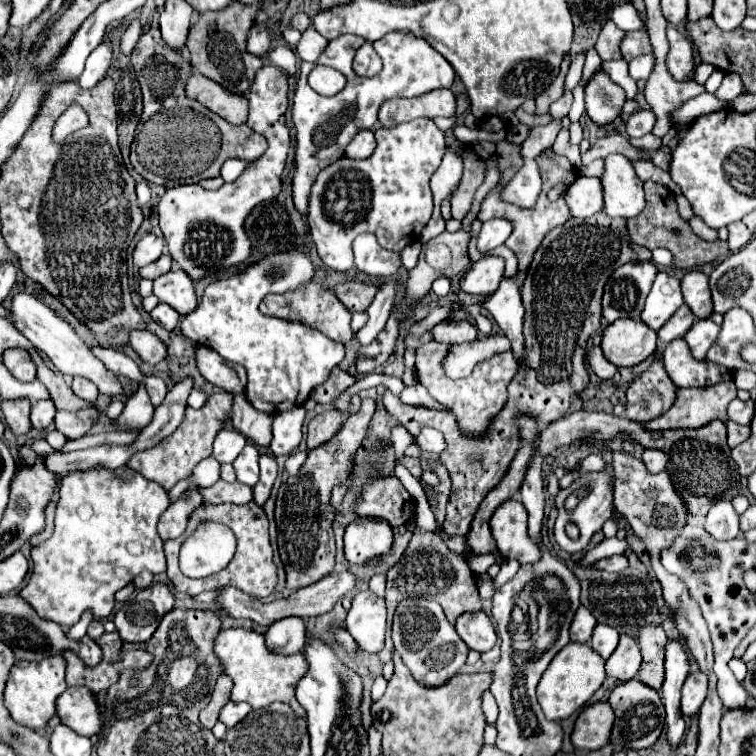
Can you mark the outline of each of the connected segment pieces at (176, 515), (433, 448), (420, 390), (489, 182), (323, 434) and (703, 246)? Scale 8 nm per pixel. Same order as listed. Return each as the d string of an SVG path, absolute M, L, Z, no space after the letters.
M197 487L185 491L161 517L159 517L159 527L157 527L157 533L163 541L167 539L177 539L183 529L187 527L187 519L191 515L191 511L201 505L203 499L201 499L201 493L197 491Z
M433 427L421 429L421 433L417 435L417 443L425 453L433 453L433 455L437 455L437 453L441 453L445 449L443 435Z
M418 382L413 385L406 386L400 395L400 399L408 405L424 405L431 409L451 413L449 408L432 398L427 389Z
M495 155L487 161L487 173L485 173L485 183L477 189L477 195L475 195L475 201L473 201L473 207L471 207L471 213L467 215L467 219L463 219L463 225L467 227L475 217L477 217L477 211L479 211L479 205L481 205L481 199L485 199L487 191L491 191L495 185L497 185L497 179L499 177L499 171L497 171L497 159Z
M323 411L321 415L317 415L311 423L309 423L309 437L307 437L307 445L309 449L319 447L321 443L329 441L343 425L343 421L349 417L347 411Z
M653 181L645 183L645 199L647 199L647 207L643 209L643 213L639 217L633 217L627 221L627 231L633 243L647 247L647 249L657 249L657 247L667 247L673 255L675 261L673 265L679 269L693 269L693 267L701 267L707 265L719 257L729 255L727 249L727 241L715 241L715 243L707 243L703 239L699 239L693 229L689 227L689 223L685 219L679 217L677 213L677 203L675 203L675 195L665 189L663 185L657 185Z

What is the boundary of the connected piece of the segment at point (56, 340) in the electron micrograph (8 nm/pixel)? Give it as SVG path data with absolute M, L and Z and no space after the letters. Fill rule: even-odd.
M17 293L15 299L13 299L13 305L11 305L11 313L13 313L13 319L15 319L15 327L25 333L25 337L41 351L45 353L53 365L57 367L59 373L63 375L81 375L81 377L87 377L89 381L93 381L99 389L99 393L105 393L105 395L121 395L123 393L123 387L119 383L119 379L105 369L105 365L91 355L91 349L89 345L85 345L73 331L73 327L63 321L61 317L57 317L53 313L53 309L49 309L47 305L43 305L37 297L33 295L27 295L27 293Z

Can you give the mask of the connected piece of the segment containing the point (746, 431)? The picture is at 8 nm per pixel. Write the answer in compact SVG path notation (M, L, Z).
M727 421L727 435L729 435L729 447L735 447L739 443L743 443L745 439L749 439L751 435L751 429L749 427L743 427L743 425L737 425L733 421Z

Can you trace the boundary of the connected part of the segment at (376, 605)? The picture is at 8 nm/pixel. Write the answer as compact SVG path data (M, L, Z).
M361 591L355 595L353 605L347 613L347 631L367 653L379 653L385 645L385 601L371 591Z

